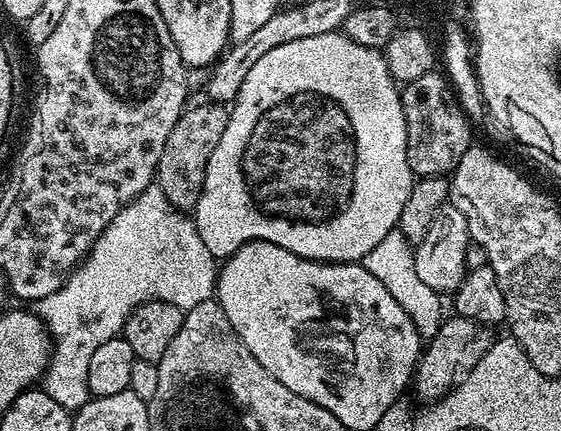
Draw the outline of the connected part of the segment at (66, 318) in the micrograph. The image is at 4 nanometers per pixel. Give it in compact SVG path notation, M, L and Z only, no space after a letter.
M151 185L143 189L139 197L115 213L111 225L103 229L89 254L65 278L65 284L55 289L55 293L36 300L35 314L48 327L51 340L51 354L43 376L44 391L55 397L55 401L59 401L59 405L66 407L70 413L76 413L91 398L87 369L95 349L99 349L103 341L116 339L124 332L127 317L140 303L162 299L182 309L194 307L214 298L218 274L218 260L214 259L207 245L203 245L196 222L167 201L167 193L163 193L161 186Z

